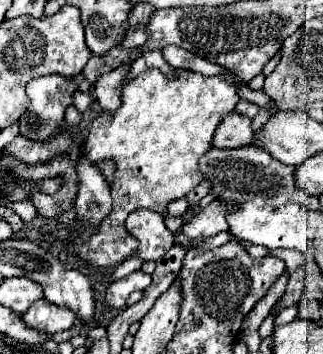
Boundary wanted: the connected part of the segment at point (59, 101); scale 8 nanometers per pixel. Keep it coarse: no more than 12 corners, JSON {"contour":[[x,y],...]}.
{"contour":[[47,75],[29,81],[21,135],[45,141],[63,127],[77,85]]}

